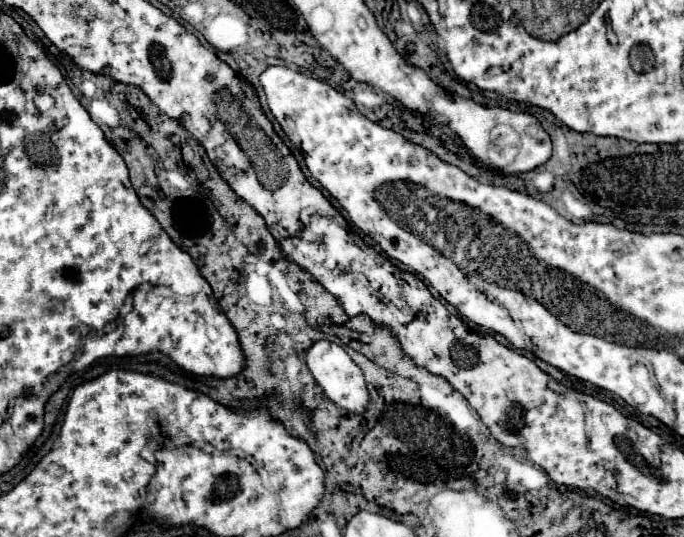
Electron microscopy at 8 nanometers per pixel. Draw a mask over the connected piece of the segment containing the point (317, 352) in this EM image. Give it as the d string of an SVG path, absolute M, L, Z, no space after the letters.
M317 341L317 343L313 343L307 351L305 360L311 374L317 381L317 385L325 391L325 395L333 403L345 407L351 413L365 411L365 407L369 403L369 395L367 395L363 373L353 363L353 359L337 343L331 343L331 341Z

